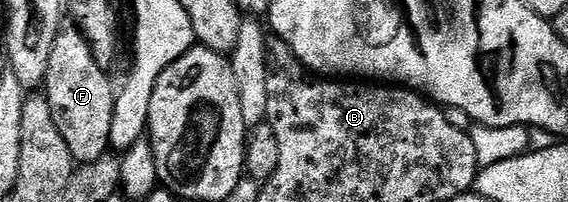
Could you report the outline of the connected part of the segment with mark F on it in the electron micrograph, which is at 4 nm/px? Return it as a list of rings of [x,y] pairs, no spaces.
[[[75,23],[61,24],[58,39],[54,39],[54,51],[50,51],[50,67],[42,89],[50,103],[54,123],[58,123],[58,131],[62,131],[66,147],[70,147],[72,160],[80,165],[102,159],[110,149],[110,122],[114,120],[116,93],[108,77],[111,76],[105,69],[98,67],[80,28]]]

